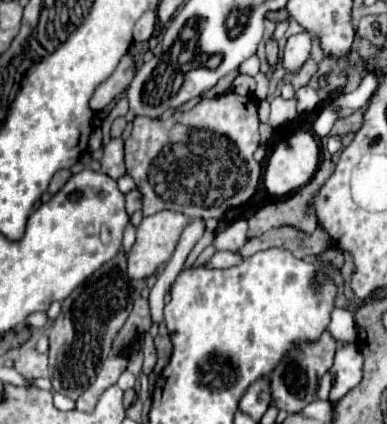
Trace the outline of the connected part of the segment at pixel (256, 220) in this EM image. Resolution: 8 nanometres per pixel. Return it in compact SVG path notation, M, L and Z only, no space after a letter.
M323 160L319 164L319 170L315 172L315 176L305 186L301 186L297 192L293 192L291 198L259 208L249 218L249 234L247 236L255 238L255 236L261 236L267 230L273 230L279 226L295 226L297 230L311 234L311 230L317 228L317 222L315 222L313 214L305 212L307 200L323 186L323 182L331 176L333 168L335 168L333 160Z

